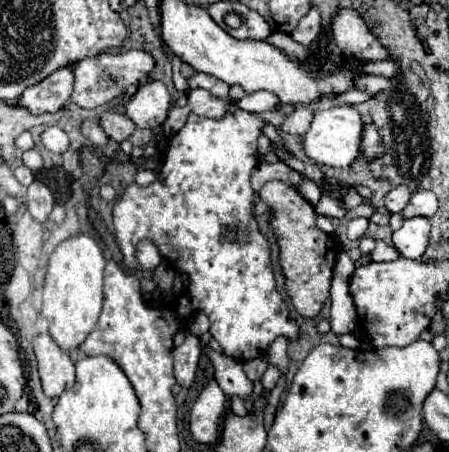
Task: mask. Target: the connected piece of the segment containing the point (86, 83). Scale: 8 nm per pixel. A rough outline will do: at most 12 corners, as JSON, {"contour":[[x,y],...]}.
{"contour":[[147,51],[99,53],[73,65],[71,99],[95,109],[149,79]]}

